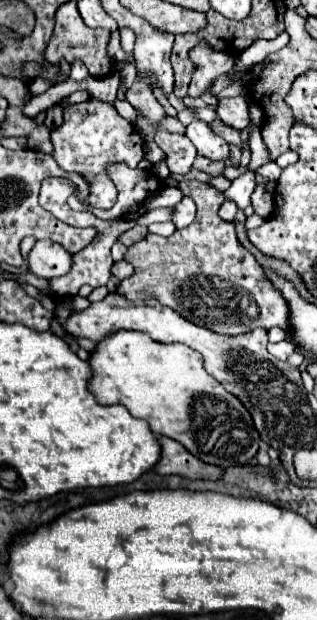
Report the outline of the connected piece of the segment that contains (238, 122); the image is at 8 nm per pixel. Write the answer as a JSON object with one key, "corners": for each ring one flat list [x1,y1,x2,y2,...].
{"corners":[[244,96,220,98,216,112,218,112,218,118,224,124,228,124,228,126,232,126,236,130,244,130,248,126,248,122,250,122,250,118,248,118,248,102,246,102]]}

